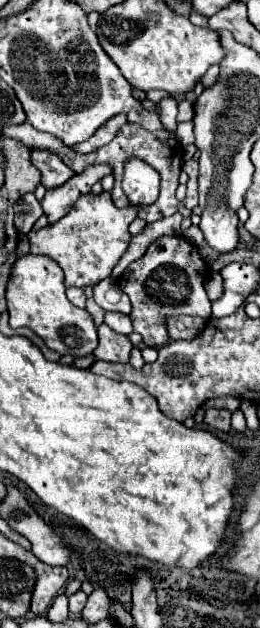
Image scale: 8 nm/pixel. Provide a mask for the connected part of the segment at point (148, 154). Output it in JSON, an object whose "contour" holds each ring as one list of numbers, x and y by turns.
{"contour":[[125,123,125,125,121,127,121,131,117,133,117,137,115,137,111,143,107,143,107,145,95,149,93,153,87,153,87,155,75,153,73,149,65,147,57,137,53,137,53,135,49,135,49,133,43,133,43,147,55,151,55,153,63,159,63,163,65,163,69,169,73,169,75,173,79,173,79,171,83,171,87,165,95,165,95,163,111,165,111,167,115,169,115,197,113,197,113,203,115,203,117,207,127,207,127,205,129,205,129,199,125,197,125,193,123,193,123,189,121,189,121,169,123,169,125,161,127,161,127,159,133,159,133,157,143,159,145,163,149,163,149,165,161,175,161,195,159,195,159,199,157,199,151,207,139,207,139,215,137,215,137,217,143,219,145,223,153,223,153,221,157,221,157,219,163,219,163,217,169,217,169,215,177,213,177,209,179,209,179,201,175,199,175,189,177,189,177,185,179,185,177,179,179,179,179,173,181,173,183,149,181,149,179,141,175,139,175,135,169,133,169,131,165,131,165,129,161,129,161,131,157,131,157,133,149,133,149,131,145,131,145,129,141,129,141,127,133,125,133,123]]}

